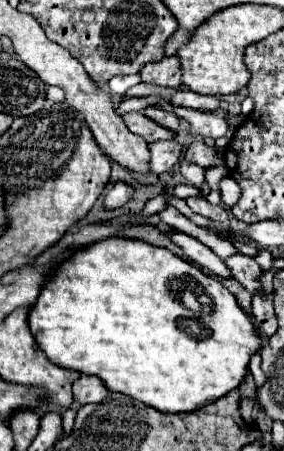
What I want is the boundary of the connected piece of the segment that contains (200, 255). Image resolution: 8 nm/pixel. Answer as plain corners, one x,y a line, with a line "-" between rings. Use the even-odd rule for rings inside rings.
170,230
170,240
180,246
186,252
186,258
192,260
194,264
198,264
200,268
208,270
210,274
218,274
222,278
230,278
230,270
226,270
224,260
218,258
208,246
204,246
202,242
198,242
196,238
178,232
178,230

